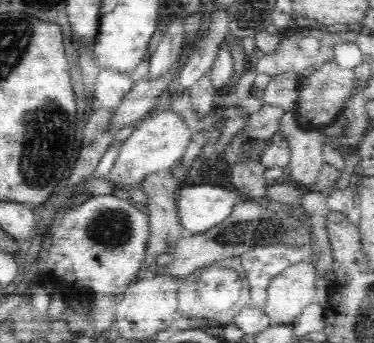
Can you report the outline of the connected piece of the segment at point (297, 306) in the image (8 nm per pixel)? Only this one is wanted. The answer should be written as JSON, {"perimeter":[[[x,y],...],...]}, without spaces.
{"perimeter":[[[302,261],[270,280],[266,293],[266,315],[270,317],[272,325],[291,325],[294,317],[298,317],[305,311],[306,305],[312,303],[315,266],[315,261]]]}

